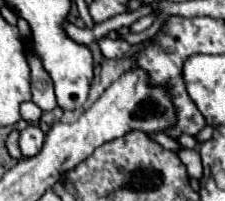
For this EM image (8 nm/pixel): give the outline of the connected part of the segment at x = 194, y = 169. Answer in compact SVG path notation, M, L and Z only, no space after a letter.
M182 148L182 150L178 152L178 156L180 156L182 164L188 168L188 176L200 180L200 178L202 178L202 162L200 162L200 154L198 154L196 150L186 150L186 148Z

